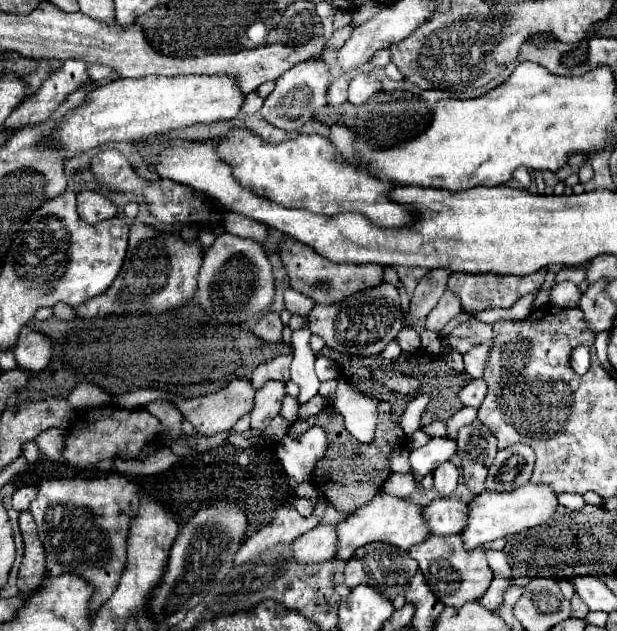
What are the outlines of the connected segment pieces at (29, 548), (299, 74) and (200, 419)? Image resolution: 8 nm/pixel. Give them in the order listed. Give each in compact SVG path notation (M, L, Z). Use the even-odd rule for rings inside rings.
M20 512L20 532L24 538L24 558L18 570L18 588L22 596L30 596L44 582L46 558L30 512Z
M320 60L302 62L302 64L294 66L292 70L284 72L276 80L276 86L270 92L270 96L264 100L260 114L272 126L278 126L278 128L284 128L284 130L296 130L296 128L300 128L300 120L306 120L306 118L312 116L308 112L314 112L314 110L318 110L326 104L326 90L328 90L326 66Z
M238 378L234 382L228 384L228 388L216 392L216 394L208 394L208 396L200 396L200 398L184 398L170 394L170 400L176 404L176 408L184 414L184 418L194 426L196 434L200 436L214 436L218 432L226 432L232 430L232 426L236 424L236 420L252 410L252 402L254 402L254 390L250 388L250 382L246 378Z

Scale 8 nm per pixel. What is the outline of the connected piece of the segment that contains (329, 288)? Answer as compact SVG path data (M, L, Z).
M286 240L284 246L280 248L284 266L288 268L290 276L290 286L298 290L300 294L312 298L316 304L330 306L332 302L342 302L344 298L358 294L360 290L368 290L372 286L380 286L384 282L384 268L376 264L364 264L364 266L354 266L354 264L334 264L328 258L322 258L316 254L306 244L300 244L296 240Z

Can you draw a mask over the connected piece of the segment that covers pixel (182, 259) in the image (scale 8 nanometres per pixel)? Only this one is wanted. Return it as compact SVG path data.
M134 222L130 226L128 254L122 266L122 272L106 294L96 296L80 306L76 314L82 318L96 318L108 314L164 314L188 304L198 288L198 272L202 266L202 248L200 242L184 242L178 236L158 236L154 228Z

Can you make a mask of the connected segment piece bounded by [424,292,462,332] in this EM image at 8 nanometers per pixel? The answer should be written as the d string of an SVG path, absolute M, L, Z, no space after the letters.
M444 292L444 296L440 298L440 302L436 304L436 308L428 314L424 328L430 330L430 332L440 332L460 312L462 312L462 308L460 308L460 300L456 298L456 294Z

